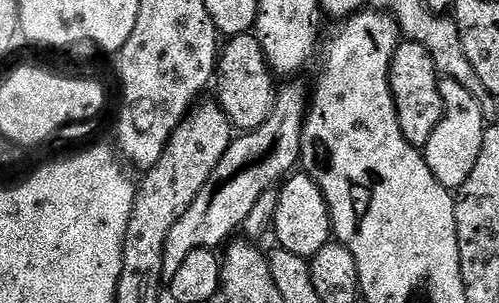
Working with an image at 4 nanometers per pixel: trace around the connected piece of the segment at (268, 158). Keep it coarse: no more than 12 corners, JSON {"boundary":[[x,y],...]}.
{"boundary":[[308,83],[234,139],[171,226],[163,277],[220,249],[298,167]]}

